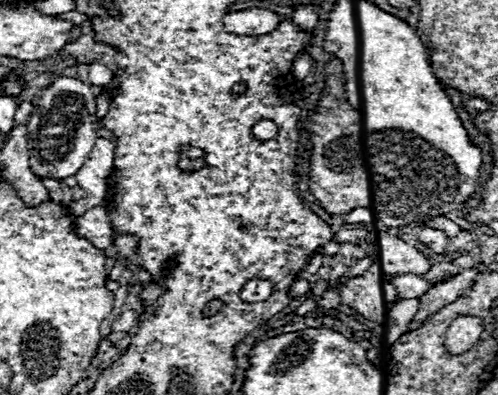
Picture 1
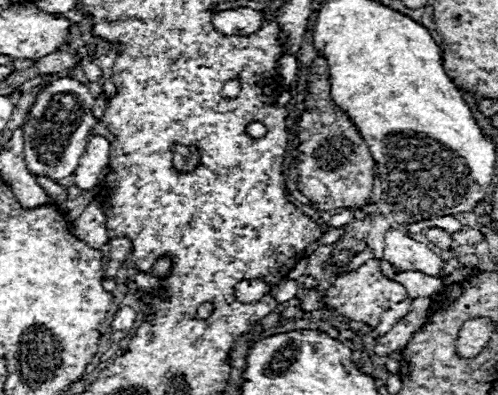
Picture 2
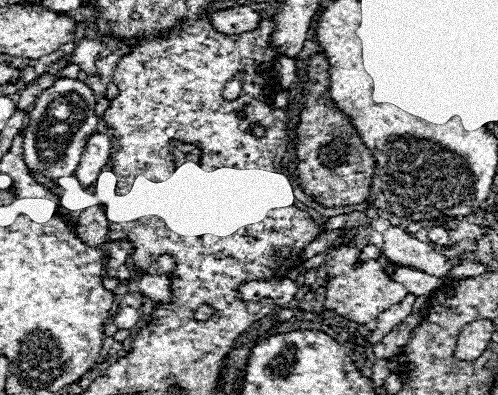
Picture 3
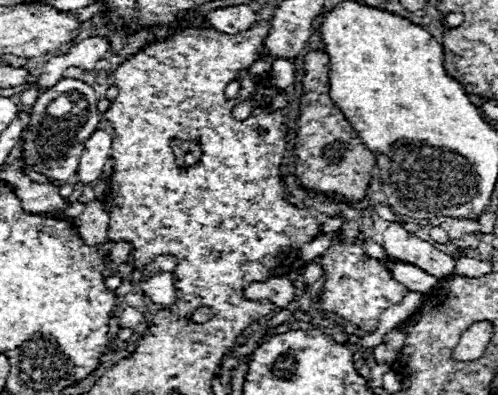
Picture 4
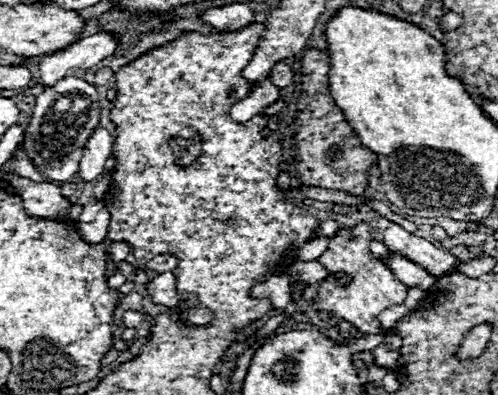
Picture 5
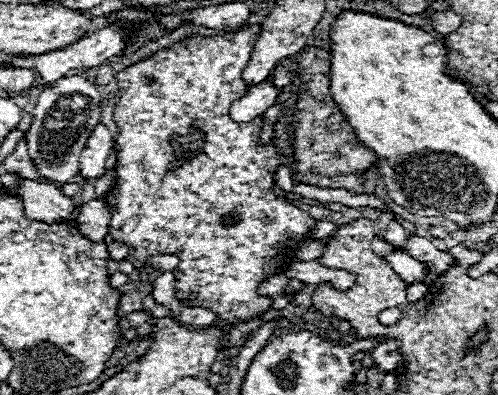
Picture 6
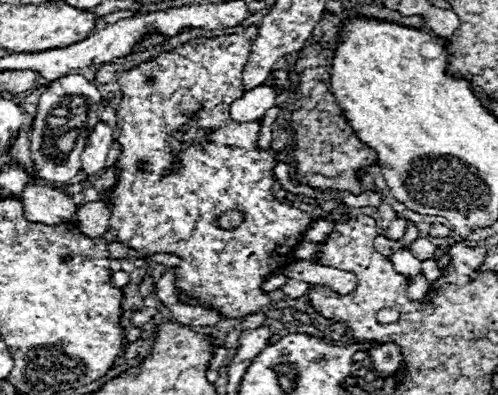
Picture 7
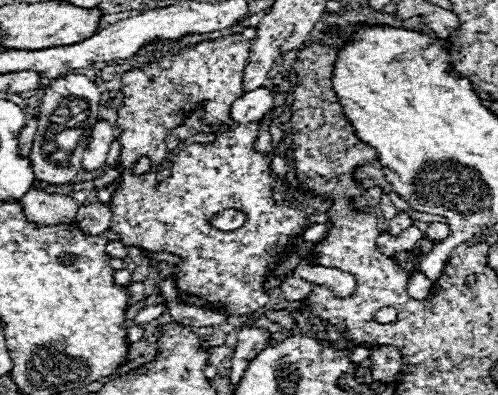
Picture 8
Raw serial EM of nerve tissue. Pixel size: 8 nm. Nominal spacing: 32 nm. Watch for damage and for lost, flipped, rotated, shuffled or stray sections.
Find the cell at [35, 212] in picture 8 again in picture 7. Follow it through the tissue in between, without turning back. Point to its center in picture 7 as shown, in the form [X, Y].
[43, 204]

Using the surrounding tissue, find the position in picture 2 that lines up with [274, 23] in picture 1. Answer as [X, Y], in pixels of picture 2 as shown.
[262, 23]

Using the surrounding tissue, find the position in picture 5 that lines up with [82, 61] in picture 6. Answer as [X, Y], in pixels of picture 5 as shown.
[82, 61]

